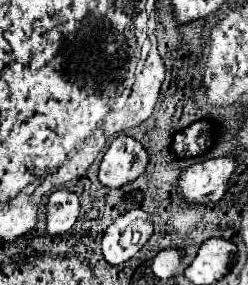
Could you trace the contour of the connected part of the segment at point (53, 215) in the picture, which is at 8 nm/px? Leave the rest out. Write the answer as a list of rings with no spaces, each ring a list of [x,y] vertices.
[[[57,190],[49,196],[45,216],[47,216],[47,234],[65,234],[77,220],[79,198],[69,190]]]

